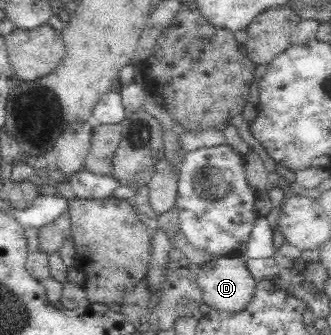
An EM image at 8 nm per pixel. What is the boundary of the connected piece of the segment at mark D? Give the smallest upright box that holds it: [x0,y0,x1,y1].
[197,255,256,313]

